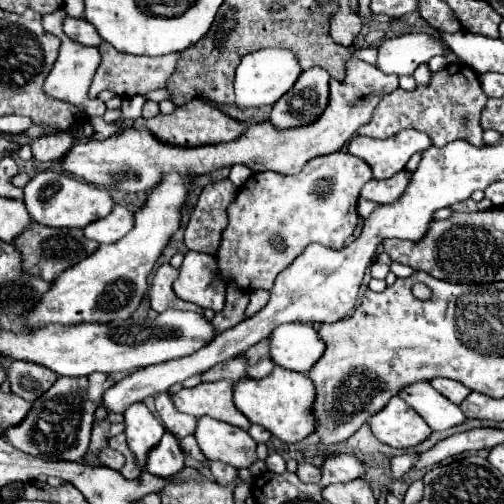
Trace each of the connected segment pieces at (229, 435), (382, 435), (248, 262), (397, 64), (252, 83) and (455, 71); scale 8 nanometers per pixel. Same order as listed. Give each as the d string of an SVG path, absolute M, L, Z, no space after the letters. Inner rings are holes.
M202 416L198 418L194 438L208 462L224 462L234 468L248 468L256 462L256 440L238 426Z
M398 396L388 400L388 404L380 412L370 416L368 424L372 428L372 434L392 448L416 446L432 432L422 416L410 410L408 404Z
M334 152L326 156L316 156L306 162L302 172L294 176L284 176L272 170L266 172L256 172L252 174L244 186L240 186L234 204L228 206L228 226L222 232L220 248L216 252L216 264L218 264L218 276L226 284L236 284L244 292L254 292L260 288L270 290L276 276L310 244L310 242L320 242L328 248L342 248L346 240L354 234L358 226L358 198L362 186L372 180L370 166L362 160L356 158L348 152ZM272 236L280 236L284 240L284 248L278 250L272 244Z
M402 34L388 38L378 48L378 68L386 74L414 73L418 64L428 62L432 56L446 56L446 48L430 34Z
M266 48L252 52L242 58L240 66L236 68L234 76L234 92L236 92L236 106L238 108L260 108L260 106L272 106L286 94L296 78L300 76L302 68L296 64L296 56L290 50L284 48Z
M454 62L440 72L432 72L430 84L426 86L416 86L412 92L398 88L396 92L384 96L376 106L372 120L366 126L362 126L358 134L386 138L400 132L402 128L414 128L414 130L426 132L432 140L432 146L438 146L438 148L456 138L468 140L474 146L484 146L484 140L482 140L484 128L480 124L480 114L486 106L486 100L488 96L480 86L478 74L462 62Z

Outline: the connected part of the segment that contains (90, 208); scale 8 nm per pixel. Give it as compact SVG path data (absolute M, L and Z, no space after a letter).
M38 172L24 186L24 204L32 220L36 220L38 224L54 228L84 228L86 224L106 216L114 206L114 200L106 190L96 188L88 182L80 182L72 176L56 172Z

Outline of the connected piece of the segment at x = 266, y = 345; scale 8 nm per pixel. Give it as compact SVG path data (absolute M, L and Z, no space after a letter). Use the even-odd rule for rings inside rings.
M260 340L258 344L250 346L244 354L248 358L248 376L250 378L264 378L272 372L274 362L270 358L270 340Z

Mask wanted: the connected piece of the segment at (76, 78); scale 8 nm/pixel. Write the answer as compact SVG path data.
M58 8L56 12L50 12L50 14L46 14L46 16L42 18L44 30L50 32L50 34L54 34L56 38L60 38L60 42L62 42L62 44L60 44L58 60L56 60L52 72L48 74L46 82L44 82L44 92L50 94L50 96L54 96L54 98L58 98L58 100L64 100L64 102L80 108L80 110L92 120L92 118L102 116L102 114L106 112L104 102L100 102L98 98L94 98L94 100L88 98L88 86L90 86L90 82L92 82L92 78L94 78L94 72L96 72L98 64L100 64L100 54L98 54L96 48L86 48L86 46L70 40L70 38L62 32L62 22L66 20L66 16L68 16L66 10L64 10L64 8Z

